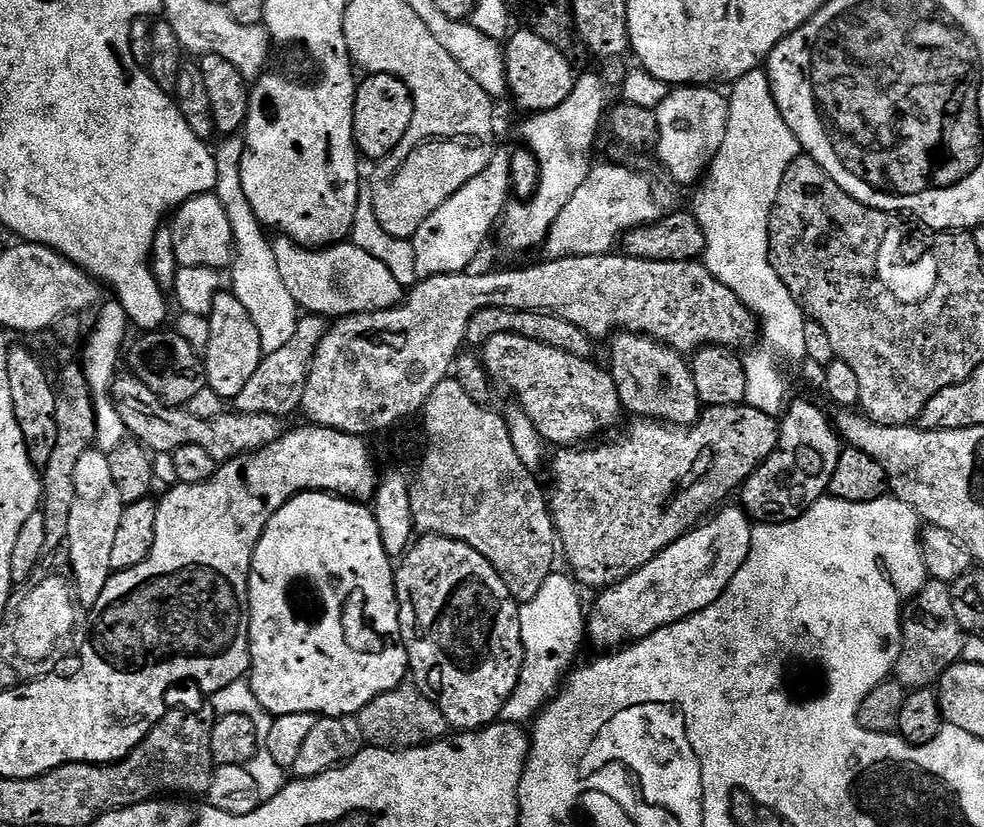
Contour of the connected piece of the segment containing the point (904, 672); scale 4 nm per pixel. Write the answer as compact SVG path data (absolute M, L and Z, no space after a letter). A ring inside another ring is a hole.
M929 579L922 591L904 605L900 657L894 669L894 678L905 688L931 688L950 666L964 655L966 633L954 618L954 602L945 581Z

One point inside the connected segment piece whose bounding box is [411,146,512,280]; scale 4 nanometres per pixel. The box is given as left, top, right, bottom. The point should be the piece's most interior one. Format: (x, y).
(449, 240)

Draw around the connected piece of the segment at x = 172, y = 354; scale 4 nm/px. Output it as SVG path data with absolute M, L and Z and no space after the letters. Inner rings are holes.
M144 330L139 335L140 337L136 341L133 339L126 348L126 364L132 367L129 368L131 375L150 386L150 390L154 390L154 394L163 404L187 406L190 398L194 398L194 394L198 394L198 390L206 386L201 353L196 352L194 346L190 346L190 342L186 342L186 338L182 338L174 330Z

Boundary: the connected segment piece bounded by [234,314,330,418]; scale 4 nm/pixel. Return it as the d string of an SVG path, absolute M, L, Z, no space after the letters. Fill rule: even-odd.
M304 314L299 317L294 338L286 342L286 346L267 353L261 359L258 370L240 392L235 393L234 408L237 412L250 414L270 414L271 416L287 417L286 414L301 407L304 403L308 368L312 365L314 354L318 350L318 342L322 342L324 333L330 327L329 321L323 316Z

